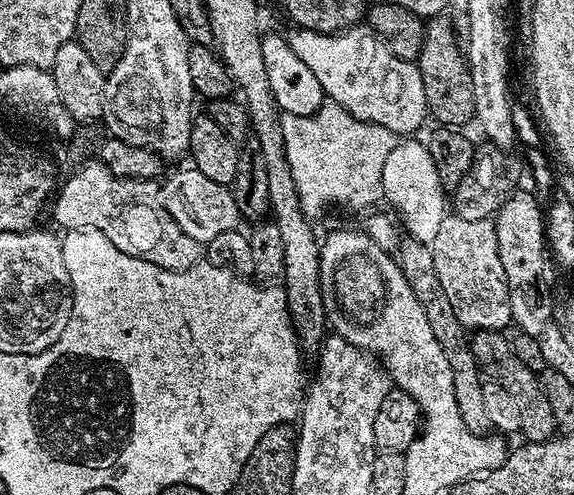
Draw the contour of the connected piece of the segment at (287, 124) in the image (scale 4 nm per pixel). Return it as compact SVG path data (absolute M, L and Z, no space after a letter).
M326 99L325 103L319 106L319 110L308 117L282 112L281 118L283 138L286 139L287 162L290 163L295 190L298 191L299 202L307 217L323 215L332 204L338 204L341 208L369 210L374 207L372 204L377 199L382 199L383 162L387 162L387 154L391 154L391 150L399 142L394 132L378 124L366 124L331 99Z

